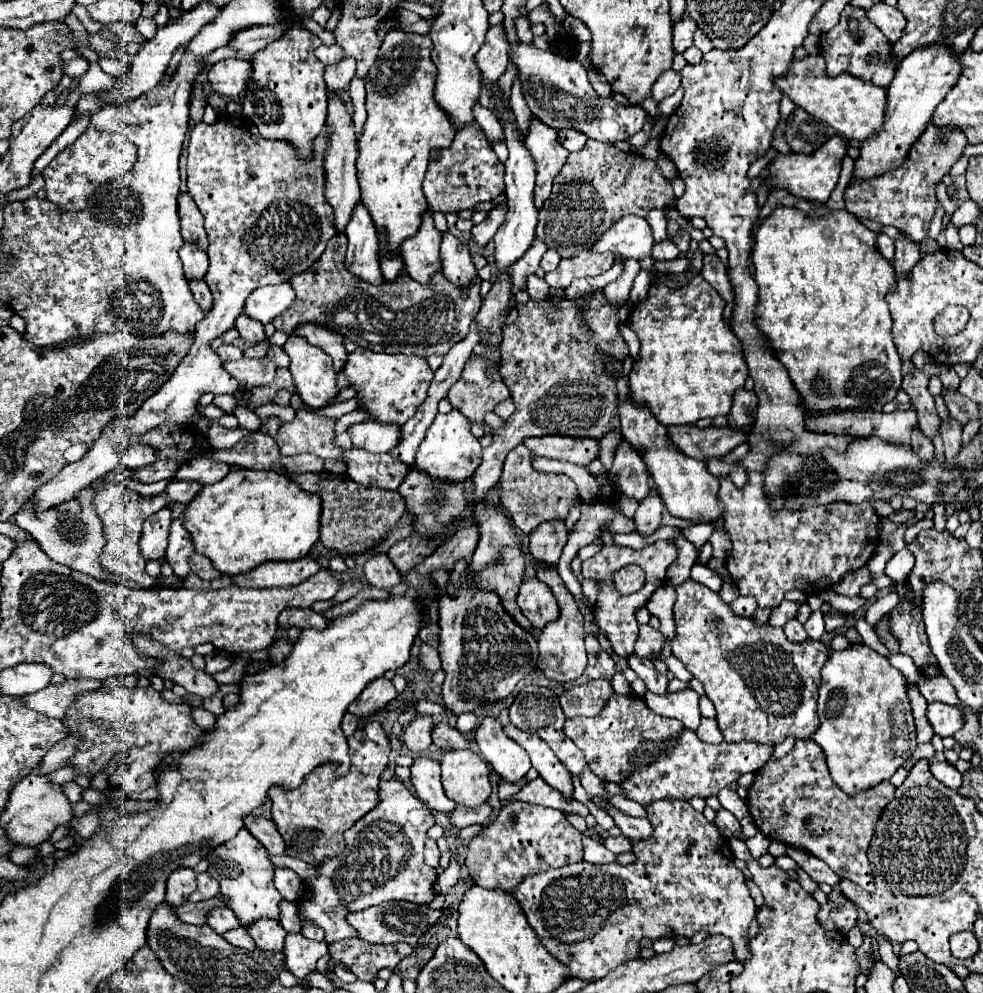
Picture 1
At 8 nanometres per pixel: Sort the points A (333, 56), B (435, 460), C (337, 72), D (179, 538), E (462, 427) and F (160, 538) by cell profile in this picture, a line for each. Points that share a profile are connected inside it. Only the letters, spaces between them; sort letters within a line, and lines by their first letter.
A
B E
C
D
F

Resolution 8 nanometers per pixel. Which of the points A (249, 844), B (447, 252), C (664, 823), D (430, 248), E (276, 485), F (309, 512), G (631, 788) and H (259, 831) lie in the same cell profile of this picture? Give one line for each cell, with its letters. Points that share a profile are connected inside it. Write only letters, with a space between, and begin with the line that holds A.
A
B
C
D
E F
G
H

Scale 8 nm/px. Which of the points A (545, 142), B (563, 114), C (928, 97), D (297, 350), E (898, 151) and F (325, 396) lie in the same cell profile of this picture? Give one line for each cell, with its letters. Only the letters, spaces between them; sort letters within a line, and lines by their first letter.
A
B
C E
D F

